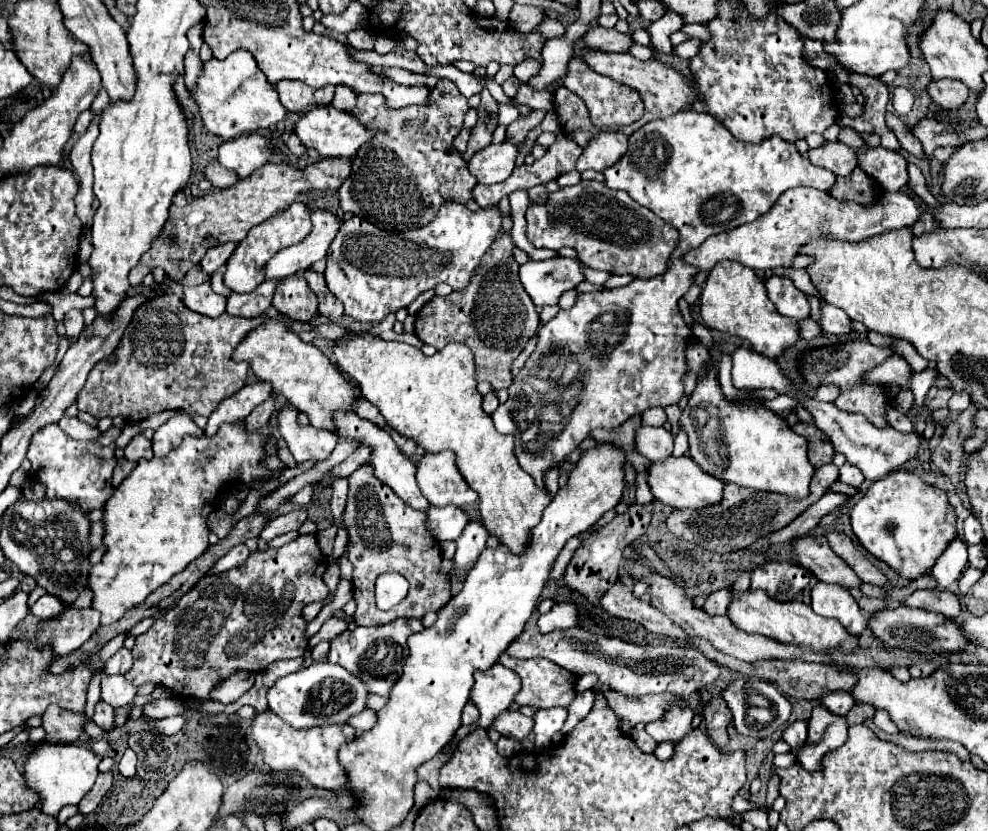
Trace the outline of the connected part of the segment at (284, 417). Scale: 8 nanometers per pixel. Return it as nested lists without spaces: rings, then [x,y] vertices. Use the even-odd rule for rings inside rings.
[[[286,406],[278,412],[278,430],[288,442],[292,456],[298,462],[304,460],[326,460],[336,446],[336,438],[328,430],[318,430],[312,426],[298,426],[296,424],[298,410],[294,406]]]

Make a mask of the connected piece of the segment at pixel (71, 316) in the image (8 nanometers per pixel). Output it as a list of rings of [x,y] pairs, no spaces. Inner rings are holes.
[[[70,310],[64,314],[64,324],[66,324],[66,334],[68,336],[80,336],[84,330],[84,316],[82,310]]]

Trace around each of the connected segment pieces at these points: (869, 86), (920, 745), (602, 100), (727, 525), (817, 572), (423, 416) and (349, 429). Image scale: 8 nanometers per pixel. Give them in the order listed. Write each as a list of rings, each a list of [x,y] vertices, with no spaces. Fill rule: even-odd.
[[[850,74],[850,84],[858,86],[860,92],[866,98],[864,104],[864,114],[856,118],[851,118],[841,112],[837,116],[836,122],[840,126],[850,126],[860,134],[870,134],[876,132],[880,136],[881,146],[899,152],[901,146],[894,133],[886,126],[884,114],[886,114],[886,104],[888,104],[888,88],[882,84],[878,78],[862,76],[862,74]]]
[[[867,719],[864,724],[869,727],[880,739],[894,742],[898,746],[912,752],[944,750],[951,751],[961,760],[969,760],[970,754],[968,750],[961,744],[946,739],[923,739],[911,734],[899,732],[896,734],[887,734],[879,730],[873,723],[872,719]]]
[[[574,54],[574,58],[570,58],[566,78],[562,78],[562,82],[558,82],[558,86],[554,86],[552,92],[556,92],[560,86],[572,90],[574,94],[578,94],[586,102],[592,122],[602,130],[616,130],[616,128],[620,128],[624,124],[632,124],[642,116],[642,110],[644,110],[642,100],[634,90],[630,90],[630,88],[626,88],[622,84],[616,84],[606,76],[600,76],[578,54]]]
[[[833,463],[818,466],[810,482],[810,494],[802,502],[794,502],[792,498],[782,498],[782,494],[766,494],[766,492],[744,488],[744,486],[726,484],[724,500],[720,504],[704,508],[704,510],[676,510],[666,520],[666,526],[672,534],[676,534],[678,538],[686,542],[708,548],[710,552],[728,554],[734,550],[748,548],[758,538],[788,526],[798,514],[802,514],[808,506],[812,506],[836,480],[838,480],[838,468]]]
[[[824,536],[796,538],[792,544],[792,552],[796,554],[798,564],[810,570],[822,582],[854,586],[854,588],[862,584],[852,572],[852,568],[846,566],[846,562],[834,554],[834,550],[830,548]]]
[[[352,334],[334,346],[334,354],[338,368],[356,382],[362,396],[380,410],[390,428],[406,438],[412,438],[426,452],[436,454],[452,450],[456,454],[460,474],[480,496],[480,514],[486,530],[514,554],[522,554],[522,550],[530,544],[530,530],[542,518],[542,512],[552,502],[552,496],[546,488],[536,486],[534,478],[520,468],[514,454],[514,438],[510,438],[510,434],[500,434],[494,428],[492,418],[482,410],[482,396],[476,392],[472,350],[466,344],[450,342],[428,358],[418,348],[402,342],[386,342],[368,334]]]
[[[336,410],[334,412],[334,432],[336,432],[338,438],[356,440],[356,442],[360,442],[358,446],[370,448],[370,460],[366,464],[372,464],[374,474],[378,476],[378,480],[384,482],[386,486],[390,486],[394,490],[394,494],[400,496],[406,504],[410,504],[414,510],[422,510],[422,512],[428,510],[428,500],[422,496],[422,492],[420,492],[420,488],[416,484],[416,466],[404,454],[400,454],[394,438],[392,438],[392,434],[388,430],[378,428],[376,424],[360,418],[352,410]]]

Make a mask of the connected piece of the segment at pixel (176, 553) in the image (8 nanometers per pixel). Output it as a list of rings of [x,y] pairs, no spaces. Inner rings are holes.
[[[244,422],[222,424],[218,434],[208,438],[184,438],[182,446],[166,454],[164,458],[150,458],[136,464],[136,468],[114,488],[112,496],[104,506],[104,556],[102,562],[90,568],[88,588],[92,590],[92,608],[102,614],[102,624],[112,624],[124,616],[126,610],[138,606],[156,588],[166,584],[174,574],[182,572],[192,560],[200,558],[208,546],[210,528],[206,524],[208,514],[214,510],[218,494],[220,498],[234,484],[252,486],[254,482],[272,478],[272,472],[264,468],[264,458],[268,456],[264,446],[270,440],[268,430],[246,430]]]

